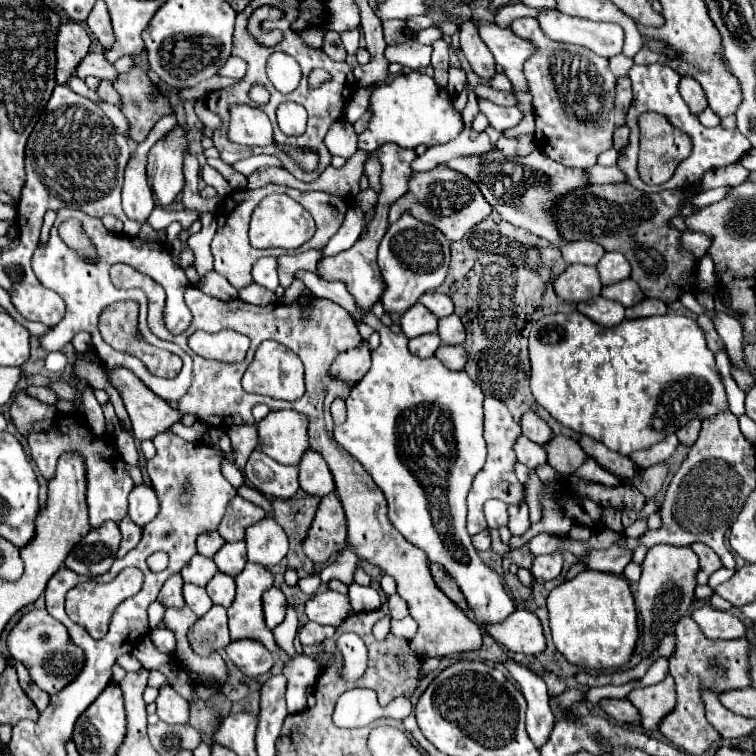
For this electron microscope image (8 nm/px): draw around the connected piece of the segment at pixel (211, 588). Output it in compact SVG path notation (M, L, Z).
M217 572L211 578L211 582L205 586L205 590L207 590L209 598L213 600L213 604L219 604L219 606L227 608L235 598L235 580L229 578L227 574Z

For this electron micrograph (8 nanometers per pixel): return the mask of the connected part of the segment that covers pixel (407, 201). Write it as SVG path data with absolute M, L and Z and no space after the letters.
M439 166L429 172L413 174L407 194L389 206L389 224L397 222L397 218L401 218L405 210L409 210L415 218L421 218L423 222L437 226L449 240L461 240L475 224L483 222L493 208L487 204L473 180L453 168Z

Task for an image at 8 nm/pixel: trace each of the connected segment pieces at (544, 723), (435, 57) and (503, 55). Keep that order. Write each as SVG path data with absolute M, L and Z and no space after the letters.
M513 660L503 662L503 666L511 674L511 678L521 686L521 694L527 700L527 734L533 740L533 744L541 748L555 726L547 686L541 676L537 676L535 672Z
M439 39L432 44L431 66L435 68L433 80L445 88L448 84L449 45L445 40Z
M471 20L471 22L477 26L477 32L487 44L487 48L491 50L495 62L503 68L503 72L513 82L513 94L519 100L517 104L519 110L521 112L531 110L533 100L529 98L529 86L525 82L523 64L529 56L533 56L537 46L525 38L515 36L509 28L495 26L495 22L487 22L487 20L479 20L479 22Z

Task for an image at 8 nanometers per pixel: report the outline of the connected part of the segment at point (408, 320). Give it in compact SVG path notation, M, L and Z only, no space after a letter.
M417 302L417 306L409 308L403 316L401 316L401 328L405 332L407 338L415 338L421 334L429 334L429 332L437 332L437 318L433 318L433 314Z

